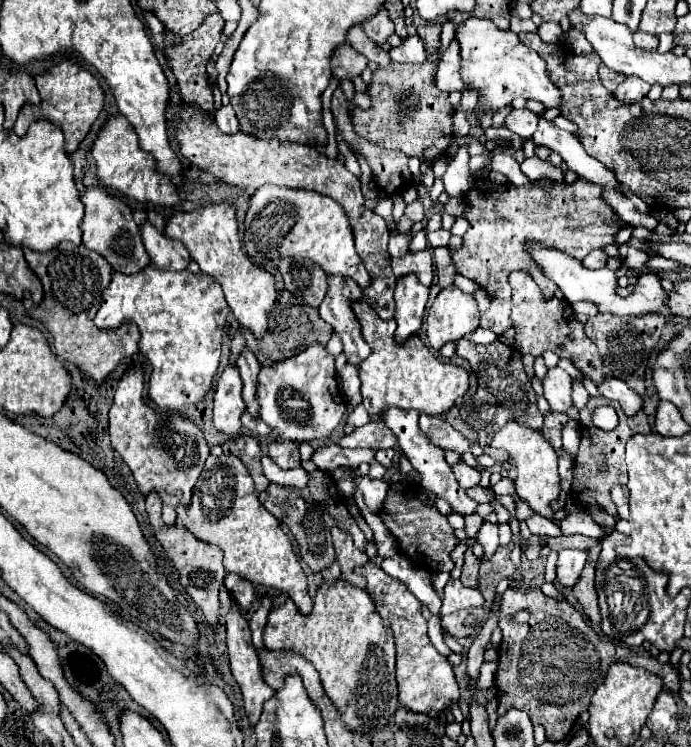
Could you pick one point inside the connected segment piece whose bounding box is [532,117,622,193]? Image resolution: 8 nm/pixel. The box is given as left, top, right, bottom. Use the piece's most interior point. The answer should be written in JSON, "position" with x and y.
{"position":[547,135]}

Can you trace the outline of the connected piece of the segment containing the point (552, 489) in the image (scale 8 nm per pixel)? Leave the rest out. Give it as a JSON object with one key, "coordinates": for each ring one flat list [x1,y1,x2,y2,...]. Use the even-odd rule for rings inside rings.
{"coordinates":[[506,423,492,437,492,441,488,445,490,447,496,447,496,449,504,449,512,457,512,461,514,461,514,465,518,469,518,477,514,481,518,497,522,501,526,501,536,515,542,515,542,517,554,521,556,509,552,507,552,503,562,493,560,475,558,475,558,455,554,453,552,445,542,437,542,433,538,433,538,431,530,429,530,427,522,427,518,423]]}

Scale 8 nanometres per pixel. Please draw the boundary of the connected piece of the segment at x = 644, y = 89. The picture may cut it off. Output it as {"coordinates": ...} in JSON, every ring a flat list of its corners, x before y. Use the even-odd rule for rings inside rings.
{"coordinates":[[632,75,632,77,626,77,626,79,616,87,614,97,616,97,618,101,622,101,622,103,634,103,634,101,644,99,644,97,648,95,648,91,650,91,650,85,642,83,642,79,634,79,634,75]]}

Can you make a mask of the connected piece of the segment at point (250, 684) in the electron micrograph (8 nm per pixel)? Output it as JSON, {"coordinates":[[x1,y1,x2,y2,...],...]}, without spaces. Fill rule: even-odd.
{"coordinates":[[232,607,226,615,226,631,228,631,228,659,230,659,230,669,232,669,232,675,236,679,236,683,240,685,240,691,242,691,242,699,244,699,244,709,246,709,246,715,248,715,248,721,250,725,254,727,260,719,260,713,262,713,262,707,264,703,274,695,274,689,268,687,262,679,262,667,260,667,260,659,258,659,258,653,252,645,252,637,250,637,250,627,248,627,248,621,242,617,242,613,238,611,238,607]]}

